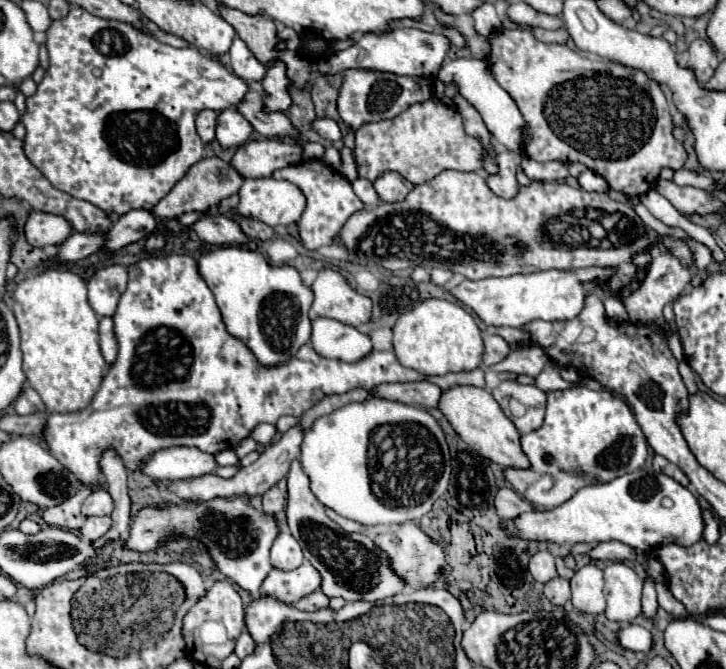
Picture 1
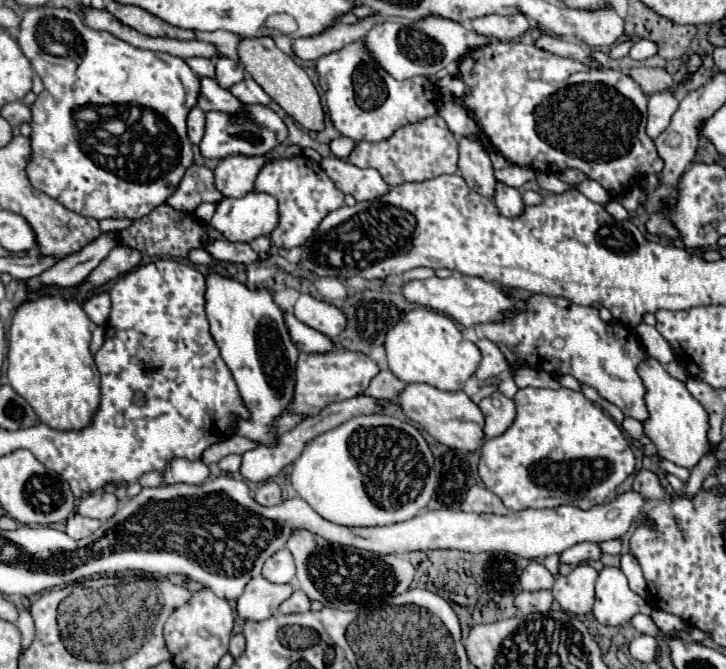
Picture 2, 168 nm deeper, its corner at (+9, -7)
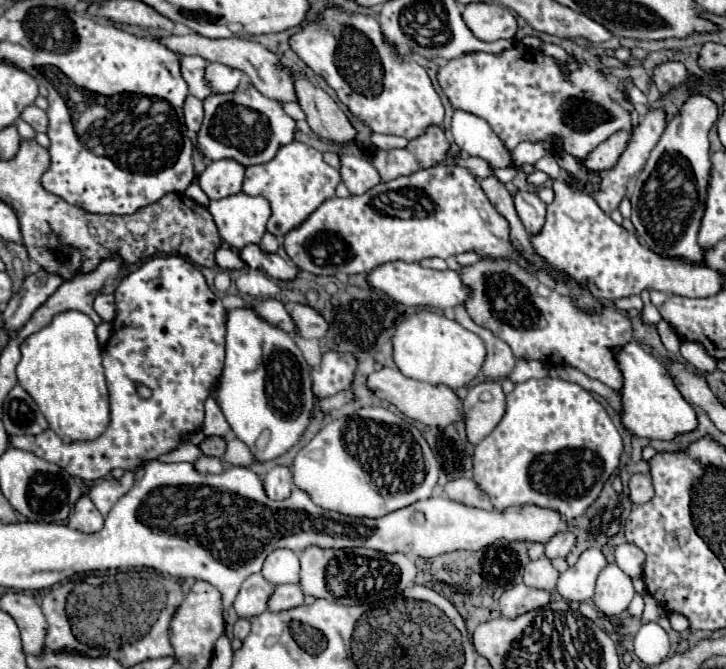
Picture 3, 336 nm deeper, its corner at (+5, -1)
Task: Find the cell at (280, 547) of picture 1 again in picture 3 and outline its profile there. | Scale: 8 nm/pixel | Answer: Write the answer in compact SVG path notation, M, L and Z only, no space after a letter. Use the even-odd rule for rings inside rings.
M278 548L272 554L268 554L262 574L264 574L264 578L268 578L268 582L278 586L278 584L298 582L300 580L298 570L300 570L300 564L298 564L296 552L288 550L288 548Z

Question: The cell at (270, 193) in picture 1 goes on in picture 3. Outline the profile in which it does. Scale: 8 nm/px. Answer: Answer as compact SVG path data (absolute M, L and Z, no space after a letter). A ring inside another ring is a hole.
M244 192L212 200L208 210L214 216L220 236L236 250L242 250L246 244L258 244L272 214L270 202L264 196Z

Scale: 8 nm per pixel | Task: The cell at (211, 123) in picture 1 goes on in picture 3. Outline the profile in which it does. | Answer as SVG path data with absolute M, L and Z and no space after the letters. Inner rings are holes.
M188 96L184 102L184 118L186 118L186 126L192 132L198 132L204 120L204 108L202 108L202 100Z

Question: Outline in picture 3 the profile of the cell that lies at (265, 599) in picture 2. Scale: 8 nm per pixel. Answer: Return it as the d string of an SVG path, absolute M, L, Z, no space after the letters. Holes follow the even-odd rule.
M252 574L242 582L242 588L234 600L234 610L240 618L252 618L268 610L268 600L274 592L274 586L262 576Z

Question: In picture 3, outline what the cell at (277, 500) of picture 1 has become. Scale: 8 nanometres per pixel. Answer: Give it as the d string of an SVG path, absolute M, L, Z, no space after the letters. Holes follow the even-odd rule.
M286 466L272 468L264 478L264 490L266 490L268 498L272 498L272 500L288 498L290 490L292 490L292 474L290 474L290 470Z

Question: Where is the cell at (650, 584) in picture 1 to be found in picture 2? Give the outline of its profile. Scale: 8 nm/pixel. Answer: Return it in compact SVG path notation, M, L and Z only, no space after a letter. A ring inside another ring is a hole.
M626 552L626 554L620 556L620 570L626 574L630 588L636 594L640 594L642 598L646 598L646 580L642 576L642 570L640 570L638 560L630 552Z

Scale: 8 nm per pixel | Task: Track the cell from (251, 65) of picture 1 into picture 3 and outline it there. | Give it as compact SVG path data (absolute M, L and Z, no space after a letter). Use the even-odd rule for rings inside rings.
M208 64L206 78L216 92L224 94L224 92L234 92L238 88L238 84L244 78L244 72L230 68L226 64Z

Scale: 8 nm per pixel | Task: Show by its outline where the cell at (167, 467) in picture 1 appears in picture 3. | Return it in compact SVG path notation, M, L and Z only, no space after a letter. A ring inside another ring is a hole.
M200 456L196 462L194 462L194 468L200 472L200 474L220 474L222 472L222 464L218 458L212 458L212 456Z

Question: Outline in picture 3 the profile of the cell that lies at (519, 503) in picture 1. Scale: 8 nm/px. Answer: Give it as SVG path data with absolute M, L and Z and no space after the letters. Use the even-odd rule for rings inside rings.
M460 478L460 480L448 482L444 486L444 492L450 500L456 500L468 506L476 506L476 508L484 508L484 510L494 510L490 496L482 492L472 478Z

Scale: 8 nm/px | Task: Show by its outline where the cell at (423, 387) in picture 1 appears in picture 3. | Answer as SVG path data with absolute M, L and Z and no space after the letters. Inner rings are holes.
M230 438L230 440L228 440L224 460L230 462L232 466L246 466L246 468L258 464L258 460L254 458L252 450L250 450L244 442L240 442L238 438Z

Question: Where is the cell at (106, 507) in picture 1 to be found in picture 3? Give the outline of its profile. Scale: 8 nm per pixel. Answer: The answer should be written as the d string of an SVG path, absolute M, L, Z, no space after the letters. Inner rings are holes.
M126 472L122 480L100 480L94 484L88 492L88 498L94 502L94 506L100 510L102 516L110 512L110 508L134 486L134 474Z

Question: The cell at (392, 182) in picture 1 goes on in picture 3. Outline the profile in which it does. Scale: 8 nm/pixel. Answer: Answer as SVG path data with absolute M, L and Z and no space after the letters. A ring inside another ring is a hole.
M354 154L340 156L340 176L346 188L350 190L350 194L364 194L382 182L372 162L368 158L354 156Z

